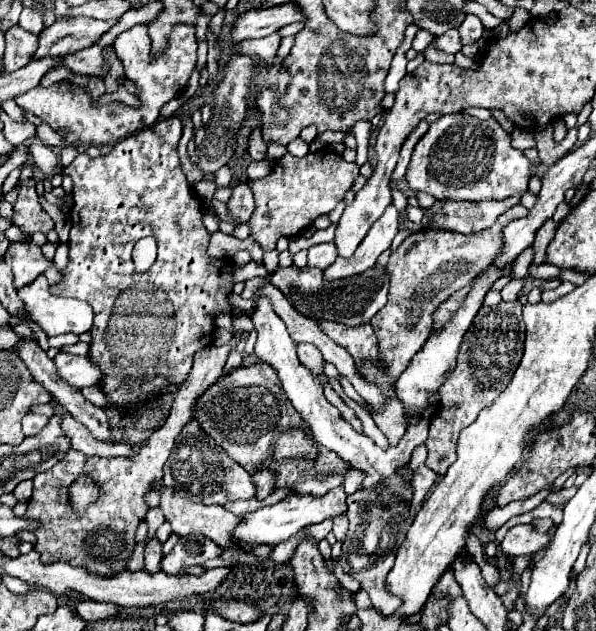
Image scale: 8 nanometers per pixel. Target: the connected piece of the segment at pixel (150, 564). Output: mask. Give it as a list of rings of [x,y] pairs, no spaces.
[[[153,538],[147,546],[145,546],[145,572],[155,574],[159,572],[159,562],[161,562],[161,542],[157,538]]]

